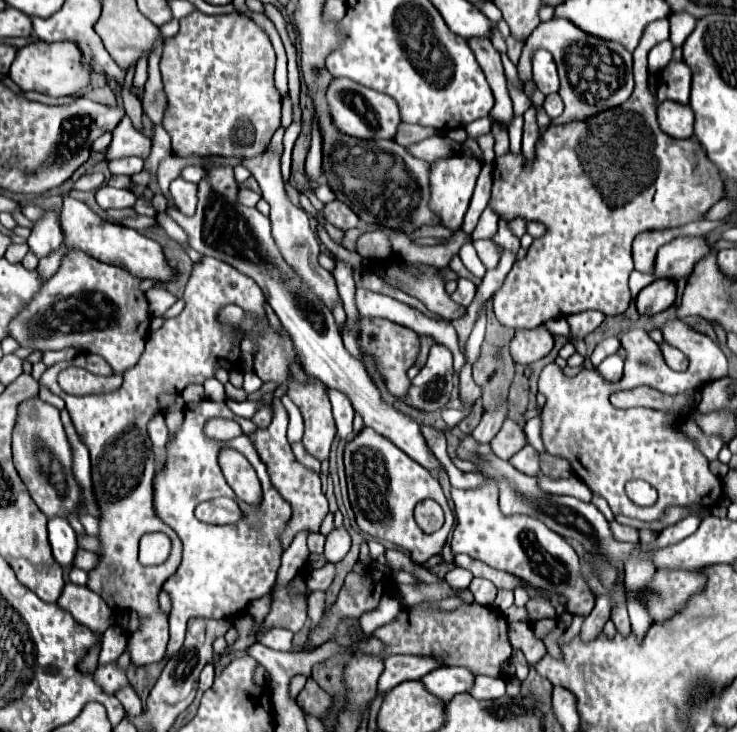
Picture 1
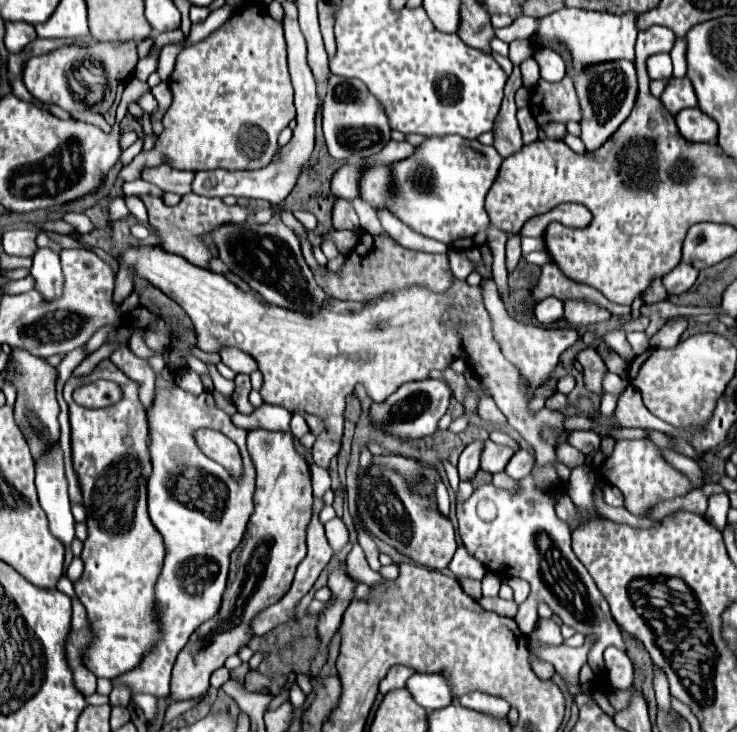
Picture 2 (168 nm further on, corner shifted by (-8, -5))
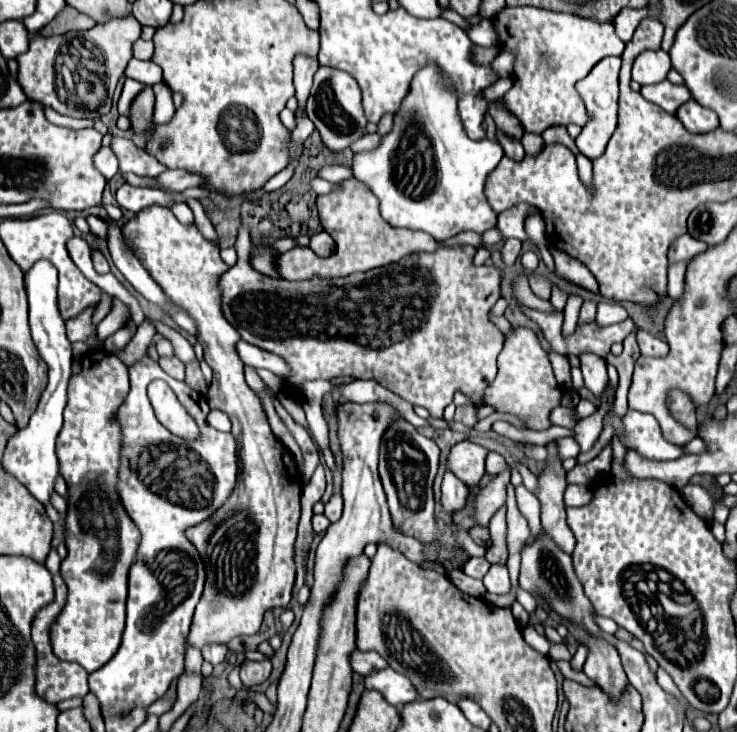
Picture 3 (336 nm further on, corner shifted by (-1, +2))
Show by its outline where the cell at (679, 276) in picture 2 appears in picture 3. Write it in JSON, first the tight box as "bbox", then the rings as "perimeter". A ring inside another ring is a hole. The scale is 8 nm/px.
{"bbox":[669,233,707,261],"perimeter":[[[689,233],[677,237],[671,247],[669,247],[669,261],[689,261],[691,257],[695,257],[697,253],[705,251],[707,245],[703,245],[703,241],[695,241],[695,237],[691,237]]]}

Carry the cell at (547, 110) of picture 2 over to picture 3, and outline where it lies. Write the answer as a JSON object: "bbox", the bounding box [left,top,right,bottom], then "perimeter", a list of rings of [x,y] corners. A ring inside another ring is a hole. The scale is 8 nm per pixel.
{"bbox":[475,7,625,135],"perimeter":[[[503,7],[491,23],[497,33],[497,43],[493,47],[477,45],[475,61],[487,65],[503,51],[515,57],[513,87],[499,99],[501,107],[519,119],[525,133],[541,135],[553,125],[567,127],[569,123],[583,127],[589,121],[589,113],[575,83],[603,57],[623,53],[625,43],[615,35],[613,23],[597,23],[571,13],[555,13],[537,7]]]}

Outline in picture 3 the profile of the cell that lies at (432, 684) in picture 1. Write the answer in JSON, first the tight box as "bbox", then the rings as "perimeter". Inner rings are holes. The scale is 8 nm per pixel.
{"bbox":[363,667,417,707],"perimeter":[[[391,667],[369,673],[367,677],[363,677],[363,683],[365,683],[365,689],[379,691],[385,697],[385,701],[389,701],[395,707],[401,707],[417,699],[417,691],[411,685],[411,681],[405,675],[393,671]]]}

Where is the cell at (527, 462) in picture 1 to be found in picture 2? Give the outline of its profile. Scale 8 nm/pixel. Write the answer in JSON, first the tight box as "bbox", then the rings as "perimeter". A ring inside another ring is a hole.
{"bbox":[506,450,534,480],"perimeter":[[[518,450],[514,456],[512,456],[512,460],[508,462],[508,466],[506,466],[506,474],[510,476],[510,478],[514,478],[514,480],[522,480],[522,478],[526,478],[530,472],[532,472],[532,468],[534,468],[534,456],[528,452],[528,450]]]}

